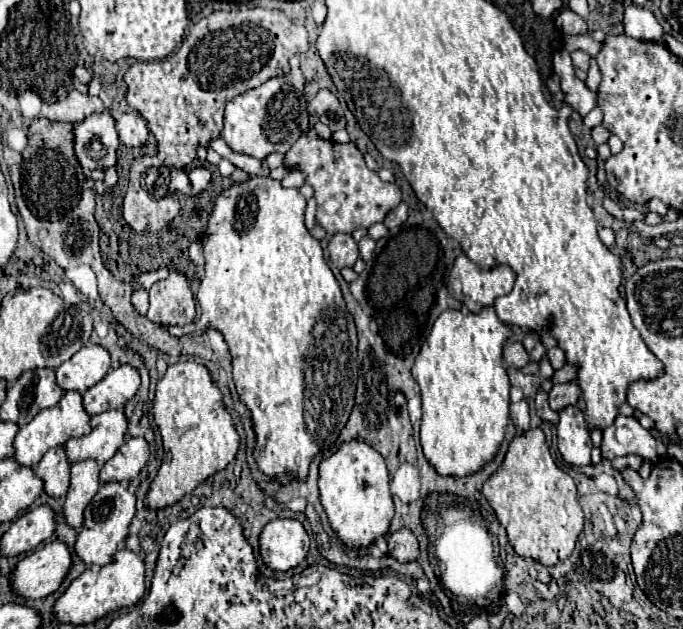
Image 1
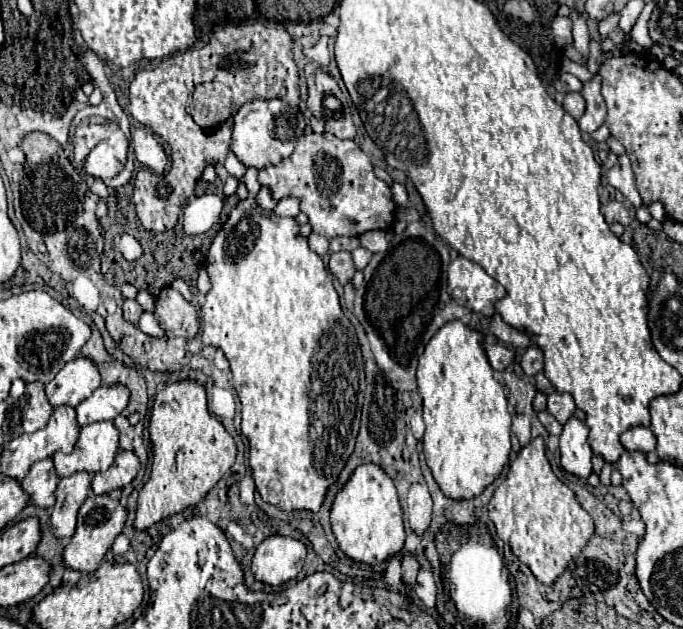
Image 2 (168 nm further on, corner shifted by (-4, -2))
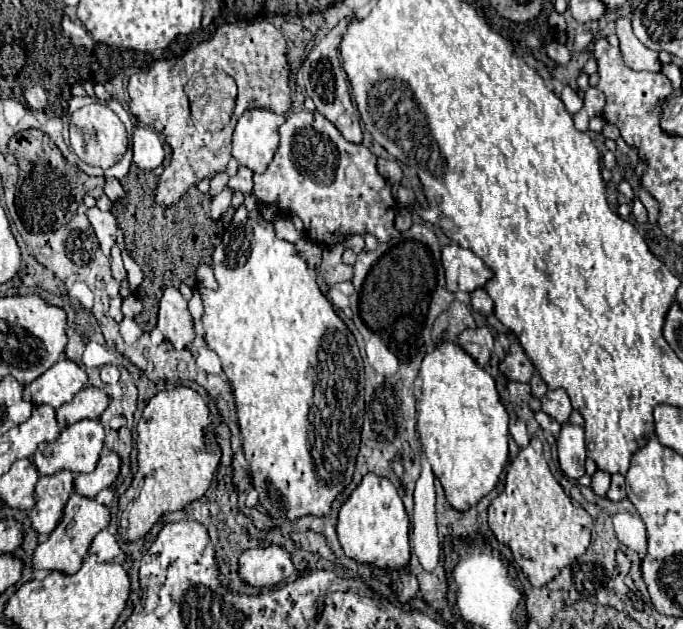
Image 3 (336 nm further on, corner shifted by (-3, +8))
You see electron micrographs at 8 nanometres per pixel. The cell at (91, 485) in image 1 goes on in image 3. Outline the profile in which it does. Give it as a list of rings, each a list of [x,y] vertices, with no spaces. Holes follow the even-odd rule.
[[[67,471],[53,473],[51,477],[41,477],[35,485],[37,503],[29,511],[33,529],[47,537],[55,525],[59,525],[59,517],[63,517],[63,505],[67,505],[67,497],[75,491],[75,475]]]

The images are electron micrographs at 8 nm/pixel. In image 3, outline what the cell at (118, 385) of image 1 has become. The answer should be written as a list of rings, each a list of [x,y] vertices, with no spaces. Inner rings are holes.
[[[85,387],[83,391],[79,391],[75,395],[75,399],[71,403],[65,403],[57,409],[57,419],[61,425],[71,425],[85,417],[99,419],[101,413],[107,409],[109,401],[111,399],[107,397],[107,393],[103,393],[103,389]]]

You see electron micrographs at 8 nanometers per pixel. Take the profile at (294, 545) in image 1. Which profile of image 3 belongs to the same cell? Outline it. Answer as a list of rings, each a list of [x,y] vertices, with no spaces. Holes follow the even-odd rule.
[[[271,543],[267,547],[247,549],[239,557],[239,575],[247,585],[269,587],[285,581],[295,571],[285,547]]]

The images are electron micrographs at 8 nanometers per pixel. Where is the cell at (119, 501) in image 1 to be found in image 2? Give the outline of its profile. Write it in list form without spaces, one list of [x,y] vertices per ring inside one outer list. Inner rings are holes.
[[[88,493],[86,501],[82,503],[82,507],[78,511],[76,533],[72,535],[70,543],[64,547],[64,555],[62,555],[64,567],[76,569],[80,573],[96,571],[96,567],[104,561],[104,555],[110,549],[112,541],[120,535],[124,523],[126,523],[126,507],[122,507],[116,499],[110,499],[108,495]]]

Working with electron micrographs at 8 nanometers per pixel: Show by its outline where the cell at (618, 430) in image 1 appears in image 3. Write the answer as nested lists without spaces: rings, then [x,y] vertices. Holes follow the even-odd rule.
[[[597,469],[597,473],[593,475],[593,483],[591,483],[591,489],[597,493],[597,495],[605,495],[609,491],[609,485],[611,485],[611,475],[603,469]]]

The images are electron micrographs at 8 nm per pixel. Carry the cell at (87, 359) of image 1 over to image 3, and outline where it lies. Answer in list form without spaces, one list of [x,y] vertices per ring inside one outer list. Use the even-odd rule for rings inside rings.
[[[59,359],[51,369],[27,385],[23,397],[35,405],[47,403],[59,409],[87,385],[87,373],[71,359]]]

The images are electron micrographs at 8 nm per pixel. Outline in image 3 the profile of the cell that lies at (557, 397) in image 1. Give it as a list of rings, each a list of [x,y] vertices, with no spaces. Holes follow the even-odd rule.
[[[549,389],[543,397],[541,397],[541,403],[543,403],[543,411],[547,415],[551,415],[553,419],[557,419],[559,423],[565,423],[573,411],[573,405],[571,405],[571,399],[567,395],[565,389]]]

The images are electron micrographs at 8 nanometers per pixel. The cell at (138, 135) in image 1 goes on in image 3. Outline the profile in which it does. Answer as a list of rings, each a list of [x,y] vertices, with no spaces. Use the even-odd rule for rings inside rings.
[[[139,123],[133,131],[133,163],[141,169],[155,169],[163,163],[165,151],[155,129]]]

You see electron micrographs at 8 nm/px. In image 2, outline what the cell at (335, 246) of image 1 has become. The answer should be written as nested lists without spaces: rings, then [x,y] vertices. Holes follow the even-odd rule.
[[[346,251],[332,253],[332,255],[330,255],[330,261],[328,261],[328,269],[330,269],[330,273],[332,273],[342,285],[350,283],[352,277],[354,277],[354,273],[356,273],[354,263],[352,263],[352,257],[350,257],[350,253],[346,253]]]

